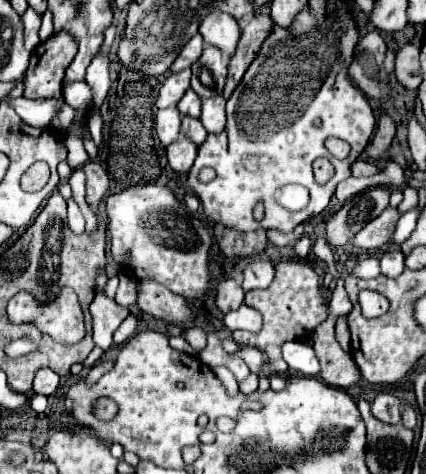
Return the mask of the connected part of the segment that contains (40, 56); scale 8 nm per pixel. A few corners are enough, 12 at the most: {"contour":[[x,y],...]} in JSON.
{"contour":[[52,35],[30,57],[24,97],[62,97],[78,45]]}

